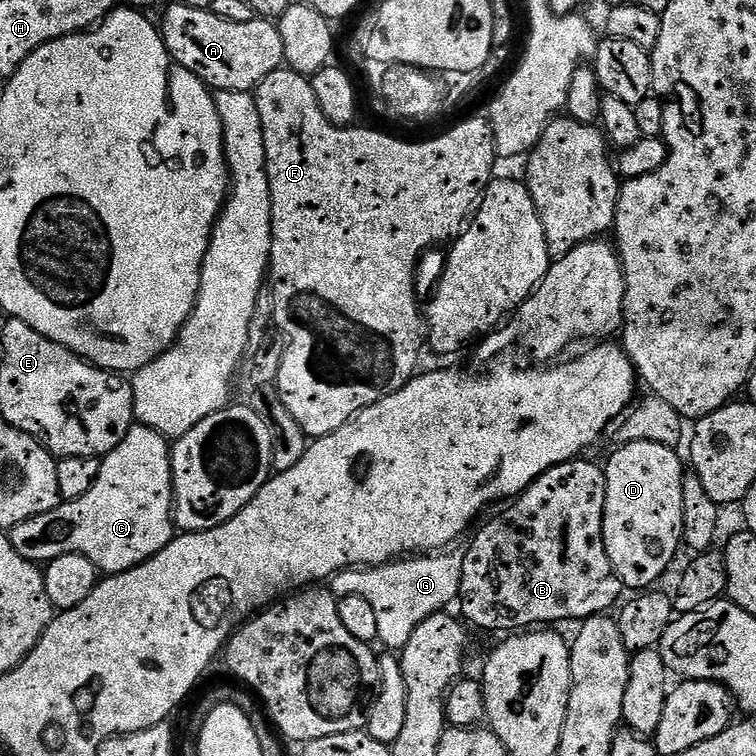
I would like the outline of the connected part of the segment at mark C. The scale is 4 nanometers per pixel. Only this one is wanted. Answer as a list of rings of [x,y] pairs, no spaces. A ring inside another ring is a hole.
[[[133,423],[126,438],[122,438],[116,449],[100,460],[98,482],[90,486],[90,494],[61,502],[54,510],[38,518],[30,518],[11,529],[10,535],[14,550],[37,566],[47,565],[54,558],[62,558],[62,554],[82,554],[90,558],[90,562],[94,562],[94,566],[104,574],[129,572],[139,564],[145,564],[174,539],[172,449],[169,437],[142,423]]]

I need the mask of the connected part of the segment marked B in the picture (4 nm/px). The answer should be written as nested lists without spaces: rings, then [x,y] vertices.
[[[577,458],[568,460],[565,464],[554,466],[546,470],[530,487],[520,493],[507,505],[508,508],[501,516],[496,516],[476,537],[472,540],[468,552],[463,553],[462,582],[460,583],[460,594],[458,597],[458,608],[461,608],[463,619],[473,629],[485,628],[488,632],[504,632],[500,634],[512,634],[517,630],[528,630],[533,626],[556,626],[559,620],[576,620],[583,622],[589,616],[598,616],[607,613],[608,608],[617,607],[616,599],[622,593],[622,585],[616,576],[615,570],[610,566],[610,558],[606,554],[604,545],[604,507],[606,506],[606,478],[604,468],[601,465],[591,464],[588,458]]]

